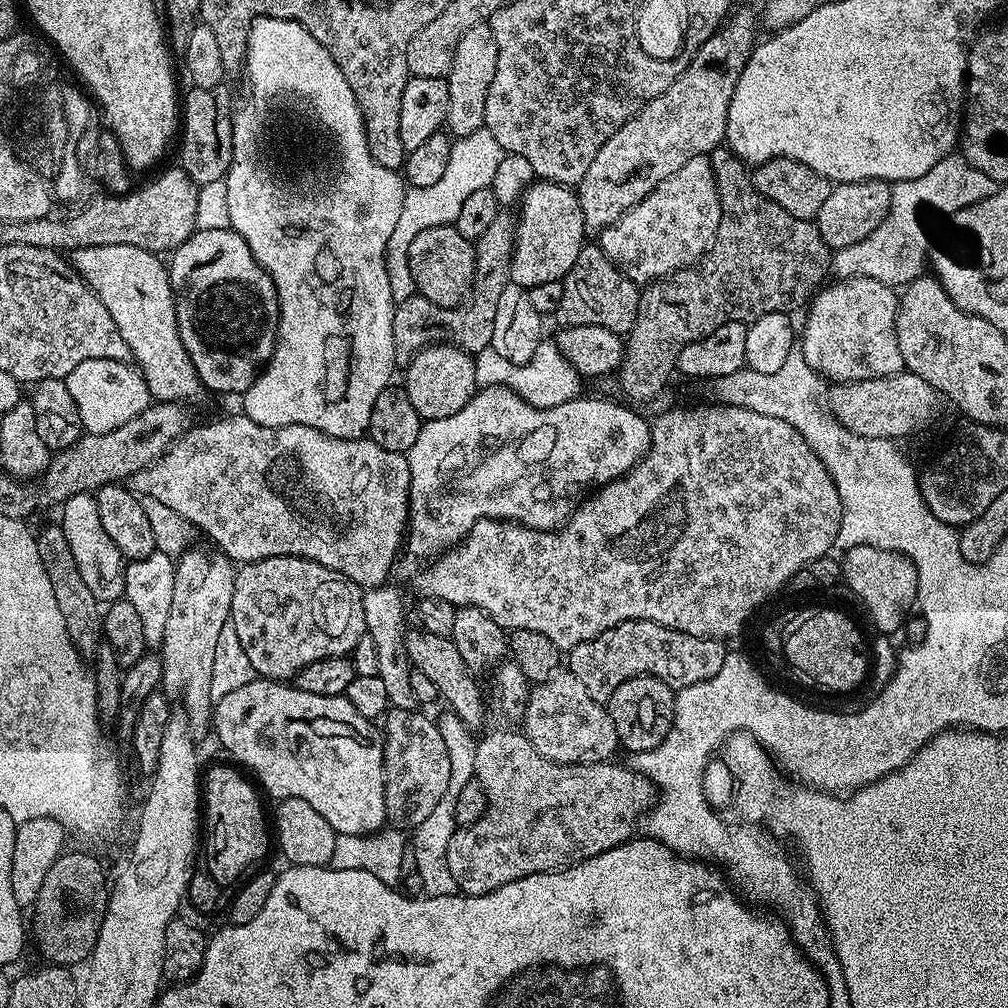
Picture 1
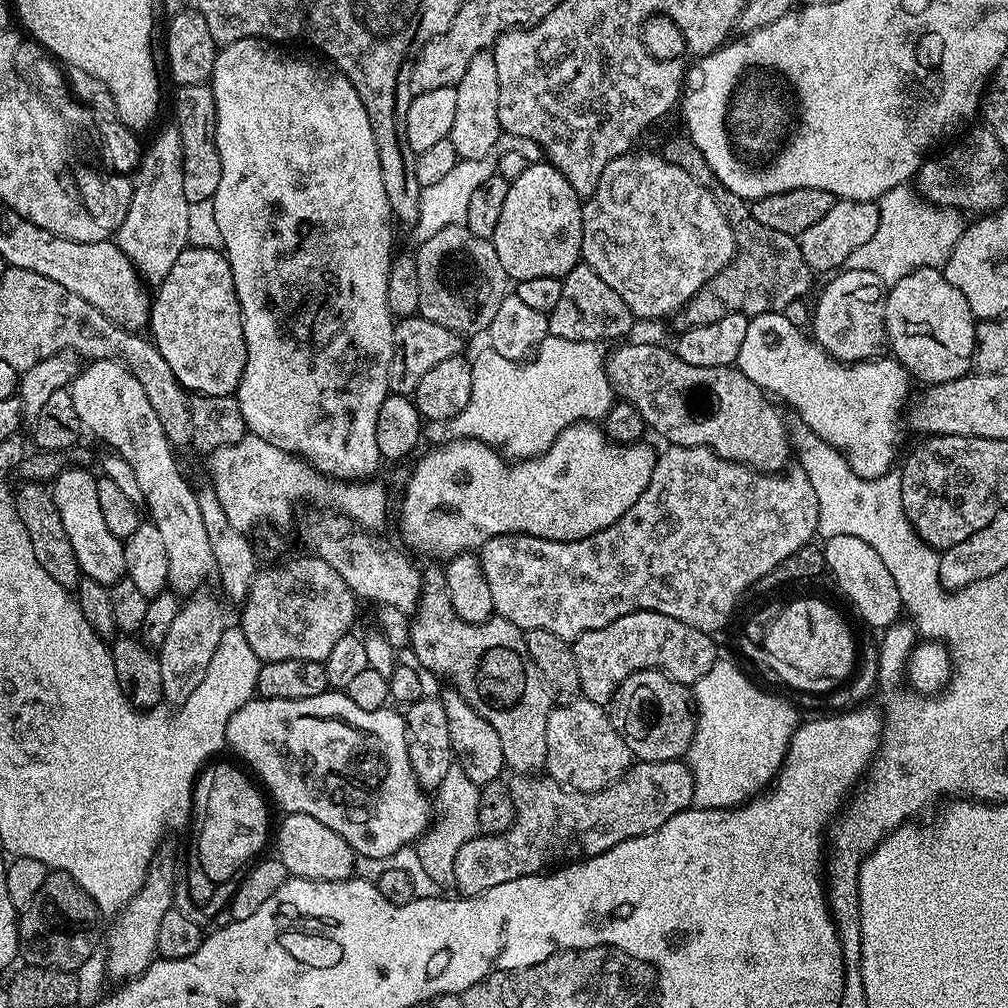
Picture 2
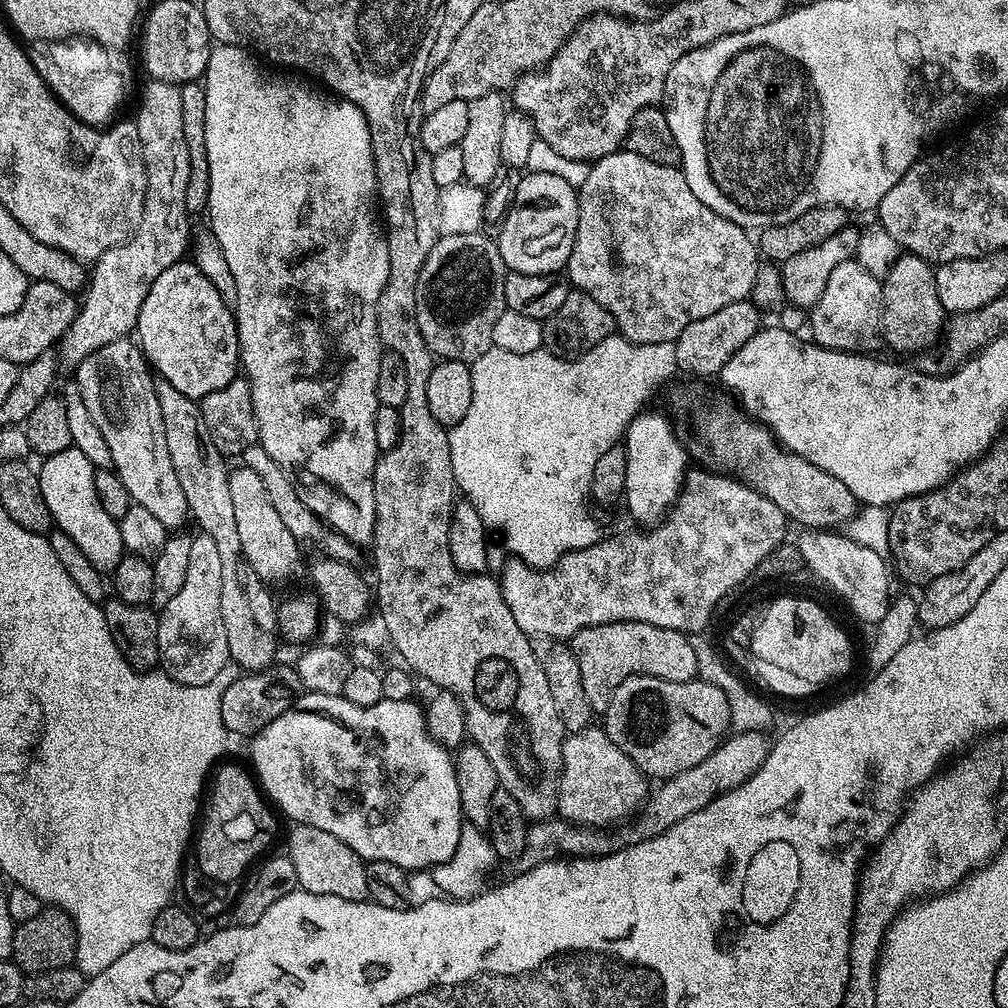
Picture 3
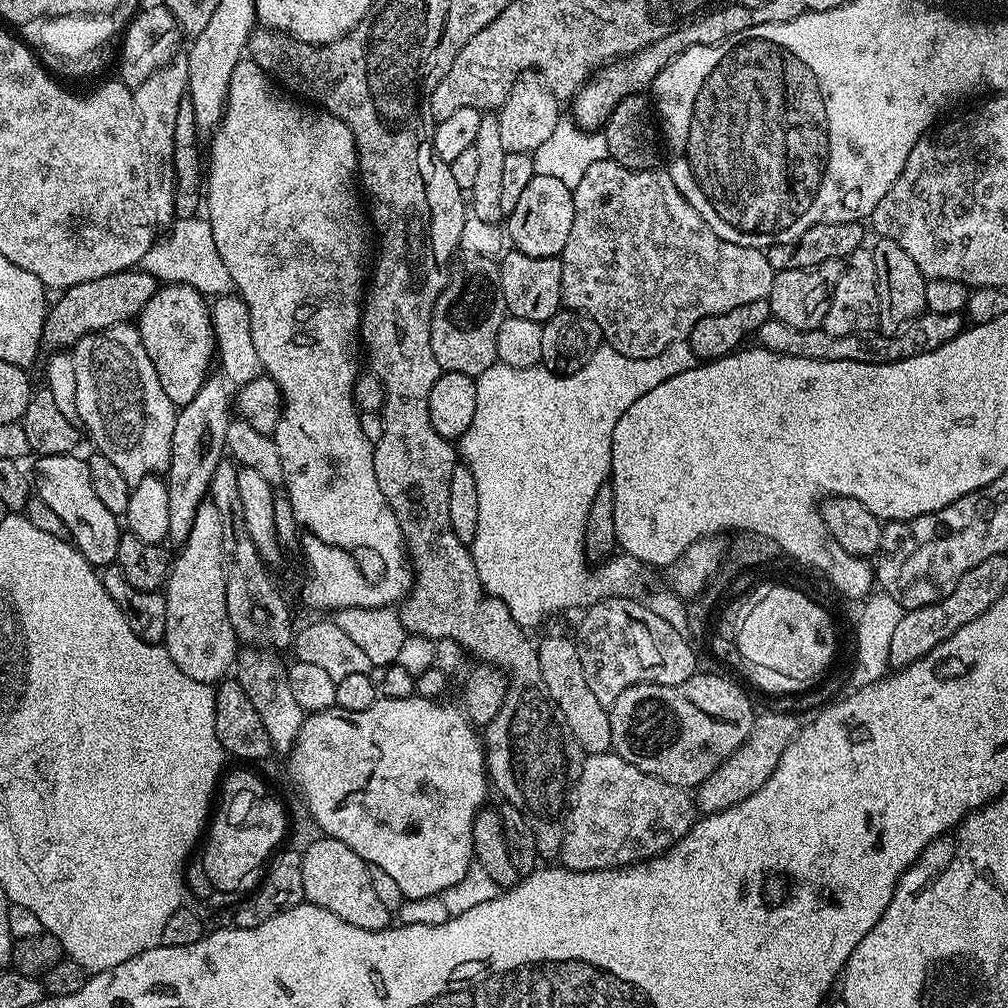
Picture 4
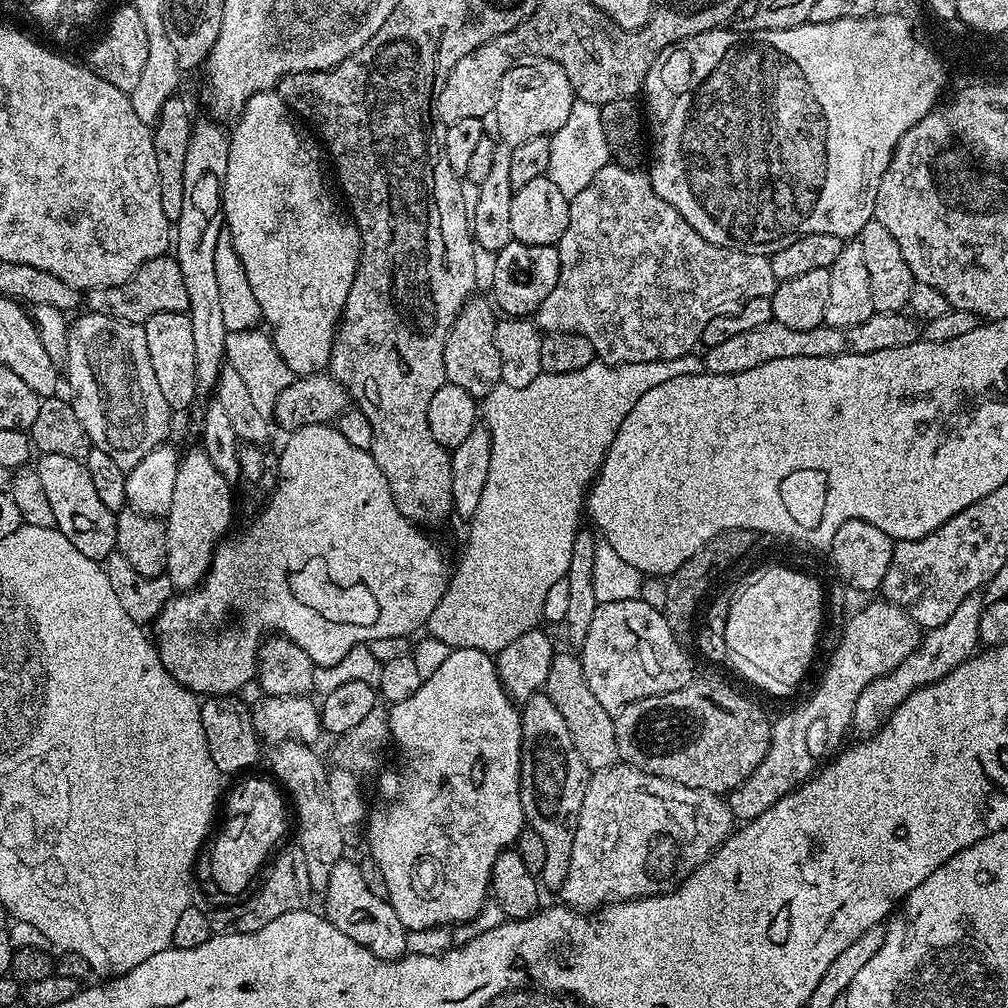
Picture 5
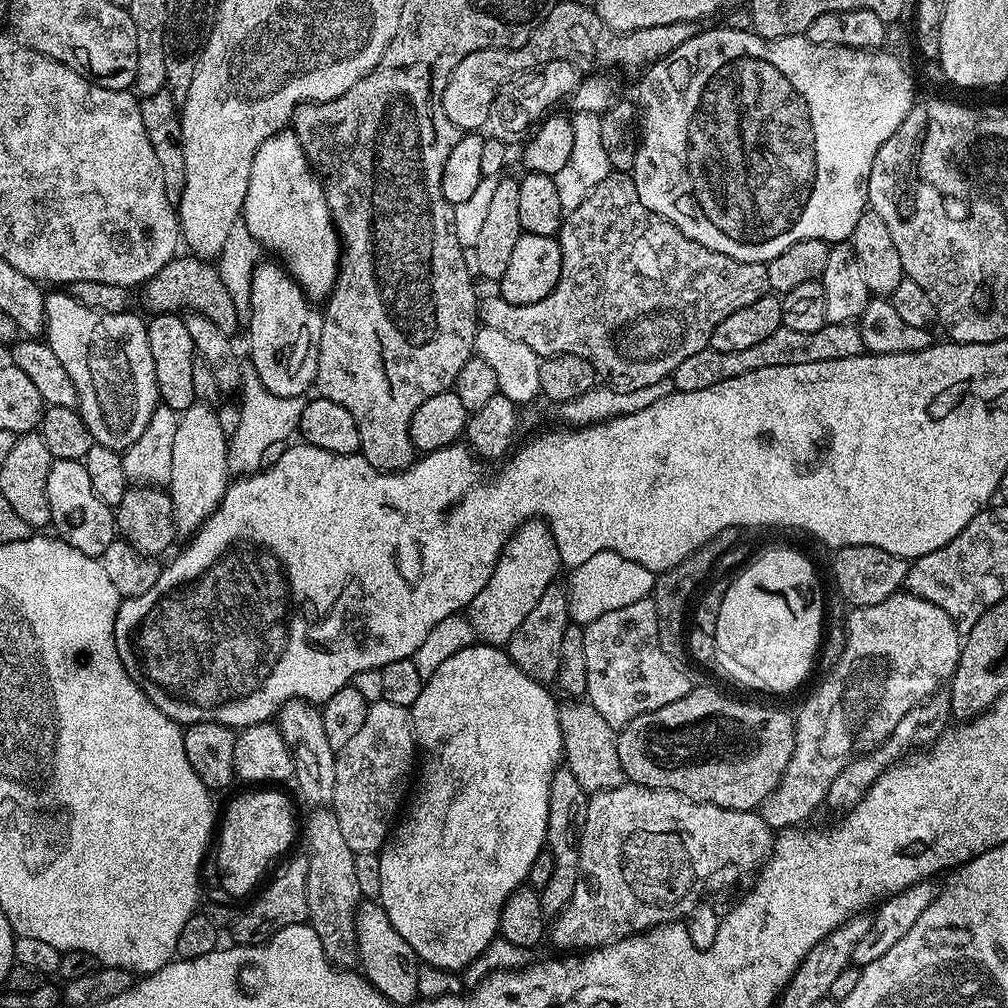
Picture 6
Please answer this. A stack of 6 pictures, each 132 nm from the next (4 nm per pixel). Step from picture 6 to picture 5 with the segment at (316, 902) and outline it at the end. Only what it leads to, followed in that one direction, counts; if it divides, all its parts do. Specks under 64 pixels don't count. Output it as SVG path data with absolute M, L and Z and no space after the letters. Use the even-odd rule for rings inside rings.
M283 739L273 748L276 749L272 752L273 774L271 775L286 793L291 811L292 808L296 811L294 842L306 858L306 874L310 878L313 893L320 894L323 893L326 882L330 882L330 870L334 870L334 866L345 855L346 832L338 826L338 818L334 818L334 805L330 803L328 768L325 761L324 764L320 761L319 754L312 752L316 750L298 740Z

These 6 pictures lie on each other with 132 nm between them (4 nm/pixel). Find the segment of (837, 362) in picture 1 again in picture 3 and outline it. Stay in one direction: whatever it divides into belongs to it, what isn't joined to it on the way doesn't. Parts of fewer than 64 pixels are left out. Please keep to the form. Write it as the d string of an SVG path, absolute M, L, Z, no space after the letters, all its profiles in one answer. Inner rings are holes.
M856 258L842 262L830 274L826 290L810 309L812 316L811 339L821 348L833 348L839 352L872 354L882 344L882 280L870 274Z

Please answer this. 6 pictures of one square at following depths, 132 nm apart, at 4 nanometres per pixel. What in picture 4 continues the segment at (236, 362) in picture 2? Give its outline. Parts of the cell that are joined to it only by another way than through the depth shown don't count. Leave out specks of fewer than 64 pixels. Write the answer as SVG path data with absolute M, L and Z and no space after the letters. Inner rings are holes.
M164 284L146 302L138 317L142 346L158 370L158 382L166 390L166 398L182 406L202 390L214 368L217 355L215 330L212 328L212 313L209 301L203 292L189 284Z

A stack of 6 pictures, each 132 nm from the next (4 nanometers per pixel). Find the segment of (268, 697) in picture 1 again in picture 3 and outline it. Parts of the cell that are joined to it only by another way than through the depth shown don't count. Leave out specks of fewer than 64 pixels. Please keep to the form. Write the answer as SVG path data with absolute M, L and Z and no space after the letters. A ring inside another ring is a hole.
M305 691L295 701L293 707L287 708L282 715L274 718L274 722L270 722L262 731L251 737L251 771L254 773L265 797L277 809L280 807L292 819L292 822L318 826L318 830L326 830L326 834L334 834L334 838L342 838L342 842L346 842L346 846L350 846L350 850L357 852L366 862L369 860L394 862L406 870L431 870L436 868L454 854L455 848L458 846L460 831L466 821L458 798L458 778L456 777L453 753L442 747L430 735L424 721L425 709L421 705L419 708L416 703L415 699L403 700L402 702L382 699L374 706L363 708L362 706L354 706L354 702L350 702L342 694L331 696L330 694Z

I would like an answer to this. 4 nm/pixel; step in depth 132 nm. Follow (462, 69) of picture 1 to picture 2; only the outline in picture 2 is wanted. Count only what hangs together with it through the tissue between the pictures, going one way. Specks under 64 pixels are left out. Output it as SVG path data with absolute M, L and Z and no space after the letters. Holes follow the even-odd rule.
M491 51L474 54L474 58L470 58L470 66L466 66L466 74L462 74L454 87L458 103L454 126L450 126L447 140L454 142L454 150L459 159L485 159L497 151L496 143L502 133L498 122L498 66L494 66Z

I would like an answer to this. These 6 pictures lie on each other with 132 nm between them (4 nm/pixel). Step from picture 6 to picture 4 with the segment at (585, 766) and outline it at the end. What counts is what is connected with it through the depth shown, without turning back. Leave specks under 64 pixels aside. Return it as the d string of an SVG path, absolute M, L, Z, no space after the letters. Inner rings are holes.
M571 635L548 636L536 644L536 653L538 670L542 670L542 682L546 682L548 697L556 703L558 710L562 710L562 718L566 718L566 726L570 726L580 751L590 756L609 751L612 748L609 709L590 691L575 639Z

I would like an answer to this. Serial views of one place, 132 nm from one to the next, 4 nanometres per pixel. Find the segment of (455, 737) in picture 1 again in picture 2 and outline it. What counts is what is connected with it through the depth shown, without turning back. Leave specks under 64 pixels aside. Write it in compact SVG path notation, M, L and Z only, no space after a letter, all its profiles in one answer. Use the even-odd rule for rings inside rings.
M453 762L448 773L442 778L442 784L435 789L433 822L429 825L428 831L420 837L414 846L423 869L443 890L451 889L456 883L454 878L454 858L456 853L466 841L479 833L479 805L479 785L471 782L470 778L466 777L462 765Z

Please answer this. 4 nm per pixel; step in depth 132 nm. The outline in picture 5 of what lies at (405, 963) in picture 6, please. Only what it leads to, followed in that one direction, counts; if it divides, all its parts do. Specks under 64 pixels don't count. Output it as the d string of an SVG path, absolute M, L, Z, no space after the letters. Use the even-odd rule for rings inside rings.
M341 858L334 870L330 870L330 882L326 882L322 893L323 915L327 916L331 924L338 926L338 930L342 930L346 938L354 938L358 946L370 950L370 954L383 960L400 959L407 953L408 929L402 926L398 914L394 914L394 906L390 906L384 896L374 894L374 890L366 886L360 864L348 859Z

